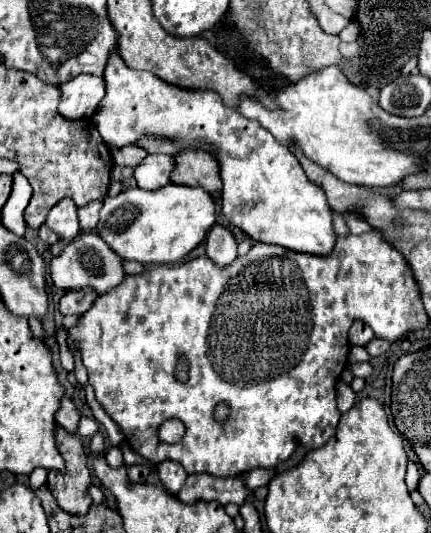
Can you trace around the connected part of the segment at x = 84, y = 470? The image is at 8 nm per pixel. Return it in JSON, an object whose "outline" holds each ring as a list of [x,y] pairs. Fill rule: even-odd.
{"outline":[[[57,428],[57,448],[65,458],[67,472],[65,478],[49,478],[47,488],[67,514],[85,516],[91,508],[91,496],[87,494],[87,488],[91,486],[91,470],[81,438],[69,434],[65,428]]]}

